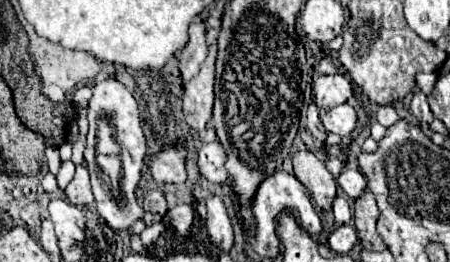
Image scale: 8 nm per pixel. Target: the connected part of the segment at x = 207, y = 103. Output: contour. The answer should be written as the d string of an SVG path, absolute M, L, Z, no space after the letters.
M207 31L209 55L201 71L191 81L183 83L183 115L193 131L205 131L213 115L213 83L215 83L215 57L217 57L217 31Z

